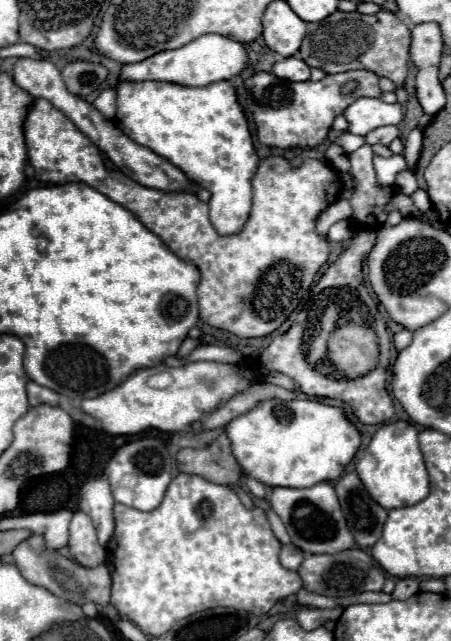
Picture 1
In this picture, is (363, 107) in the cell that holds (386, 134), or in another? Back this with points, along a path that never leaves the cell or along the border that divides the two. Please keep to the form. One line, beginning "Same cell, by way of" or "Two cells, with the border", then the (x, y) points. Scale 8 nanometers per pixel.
Two cells, with the border (365, 137), (376, 128), (381, 128), (382, 126), (387, 125), (398, 126)

